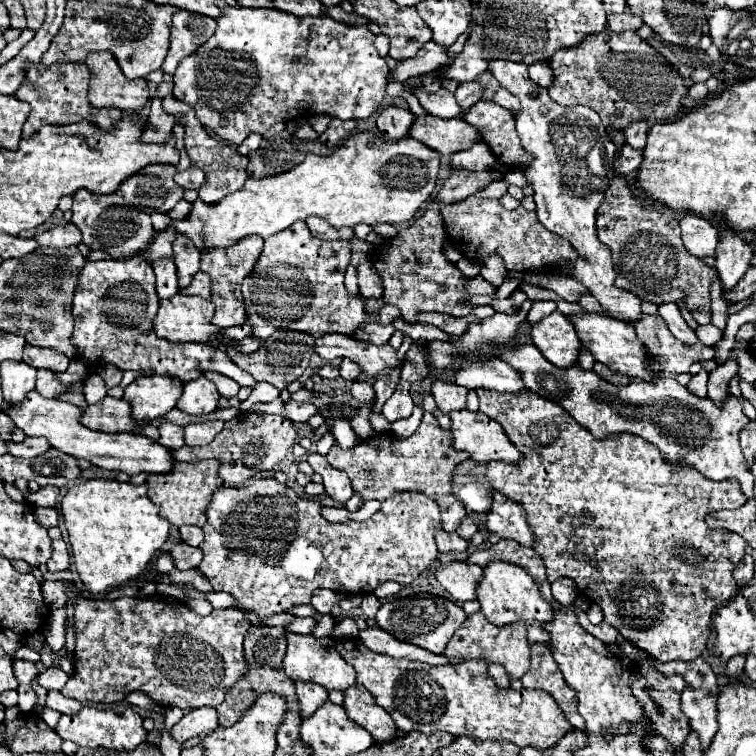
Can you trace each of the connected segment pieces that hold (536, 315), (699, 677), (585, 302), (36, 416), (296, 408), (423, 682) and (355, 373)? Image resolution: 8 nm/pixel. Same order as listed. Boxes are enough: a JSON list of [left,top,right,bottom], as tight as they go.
[[526,302,556,324],[654,658,718,694],[578,296,606,314],[2,390,174,476],[284,402,316,424],[336,638,572,750],[340,360,362,380]]

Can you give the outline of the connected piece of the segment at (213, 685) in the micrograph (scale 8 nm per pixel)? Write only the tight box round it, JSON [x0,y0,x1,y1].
[60,594,250,710]

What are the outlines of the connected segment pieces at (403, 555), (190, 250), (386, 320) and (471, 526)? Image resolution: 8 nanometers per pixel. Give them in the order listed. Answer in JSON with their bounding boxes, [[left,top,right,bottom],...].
[[198,478,440,618],[174,234,200,286],[378,304,400,326],[456,518,478,540]]

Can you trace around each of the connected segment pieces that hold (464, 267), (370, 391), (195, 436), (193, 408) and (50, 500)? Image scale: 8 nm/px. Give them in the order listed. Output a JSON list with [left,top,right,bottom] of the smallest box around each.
[[455,260,480,277],[350,380,374,404],[184,420,224,446],[176,376,220,416],[30,486,60,507]]

